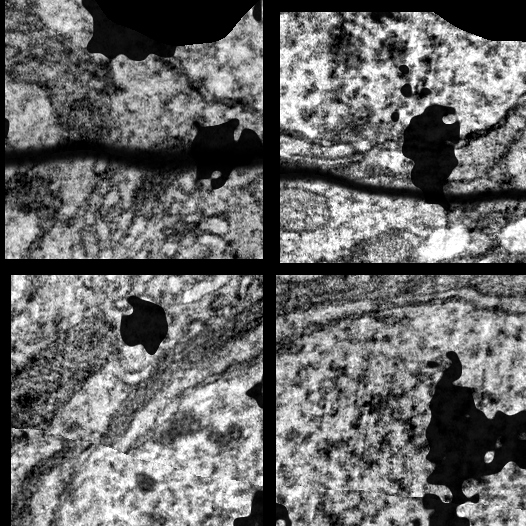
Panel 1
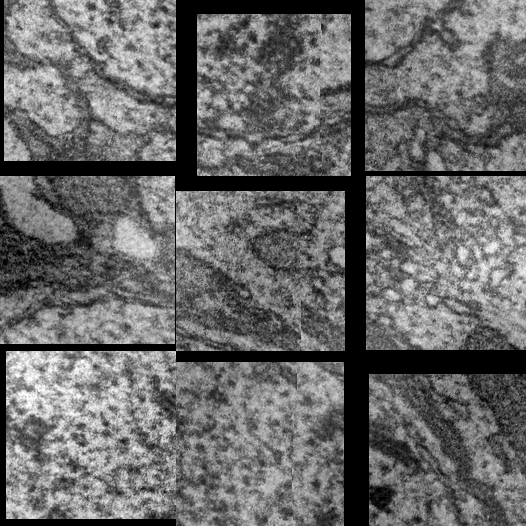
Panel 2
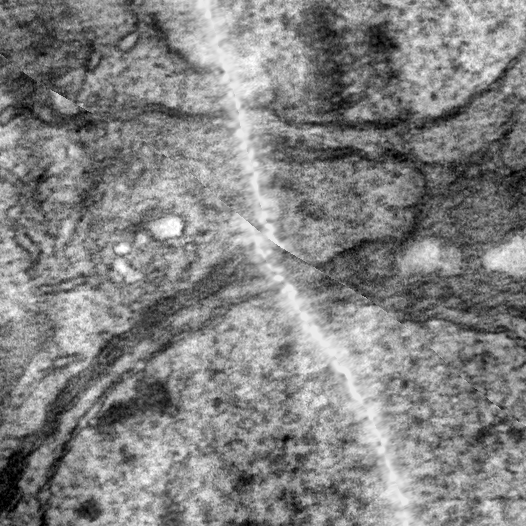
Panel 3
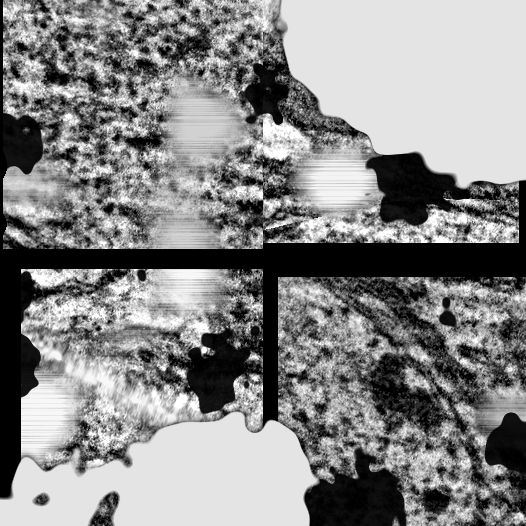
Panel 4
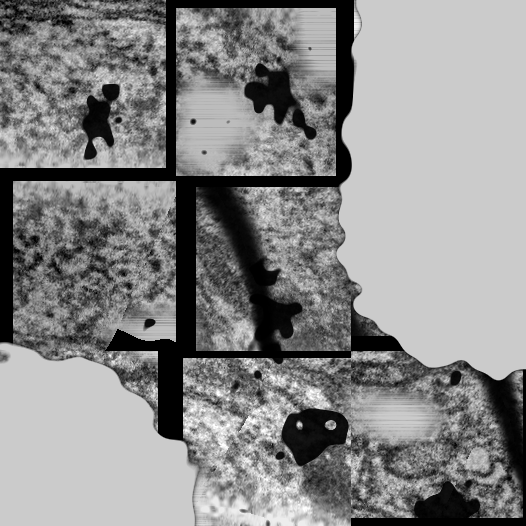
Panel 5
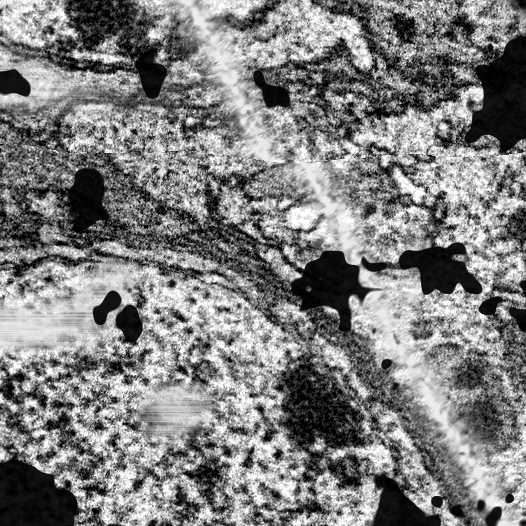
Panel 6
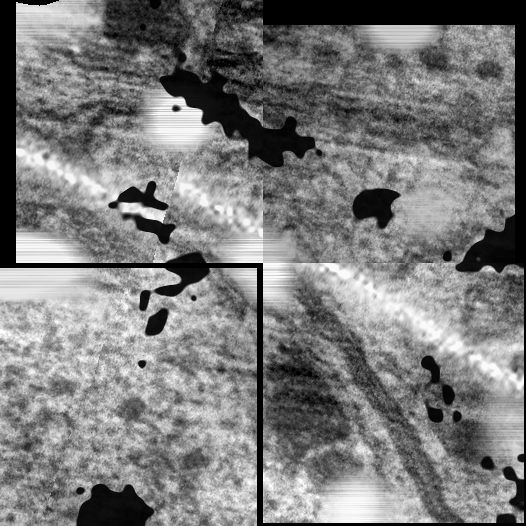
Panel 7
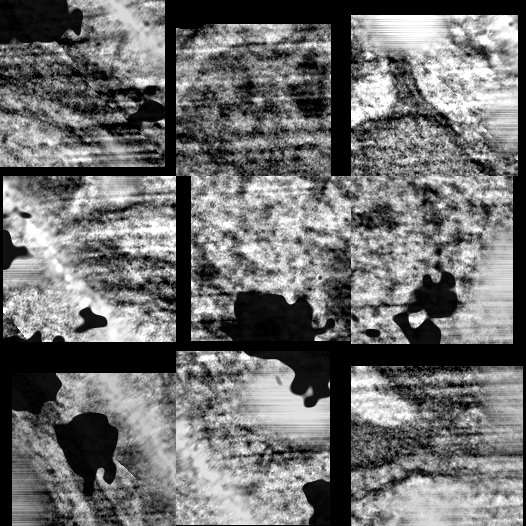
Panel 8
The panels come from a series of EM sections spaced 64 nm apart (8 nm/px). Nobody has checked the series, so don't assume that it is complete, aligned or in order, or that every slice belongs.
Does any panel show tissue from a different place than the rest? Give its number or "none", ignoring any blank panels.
none

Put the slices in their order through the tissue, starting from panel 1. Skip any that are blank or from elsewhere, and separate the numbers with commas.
1, 2, 3, 4, 5, 6, 7, 8

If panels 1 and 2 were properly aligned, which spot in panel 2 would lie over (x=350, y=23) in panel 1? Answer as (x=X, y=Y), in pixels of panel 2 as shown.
(x=279, y=22)

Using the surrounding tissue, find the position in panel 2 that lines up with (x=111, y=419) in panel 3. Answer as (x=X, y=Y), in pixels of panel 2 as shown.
(x=406, y=459)

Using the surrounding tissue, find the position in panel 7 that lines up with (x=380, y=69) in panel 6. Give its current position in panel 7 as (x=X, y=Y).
(x=407, y=100)

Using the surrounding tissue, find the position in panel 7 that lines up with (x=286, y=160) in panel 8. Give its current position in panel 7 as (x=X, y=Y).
(x=413, y=114)

